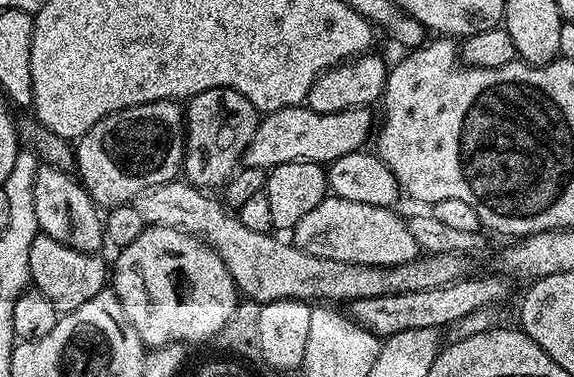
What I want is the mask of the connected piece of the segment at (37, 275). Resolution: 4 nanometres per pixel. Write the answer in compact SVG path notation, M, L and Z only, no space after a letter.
M39 232L30 247L31 284L42 291L50 303L54 303L57 314L78 311L78 307L94 299L94 295L101 293L109 284L110 265L102 258L95 253L74 251L74 247L66 247L66 243L58 243L58 239L50 239Z

